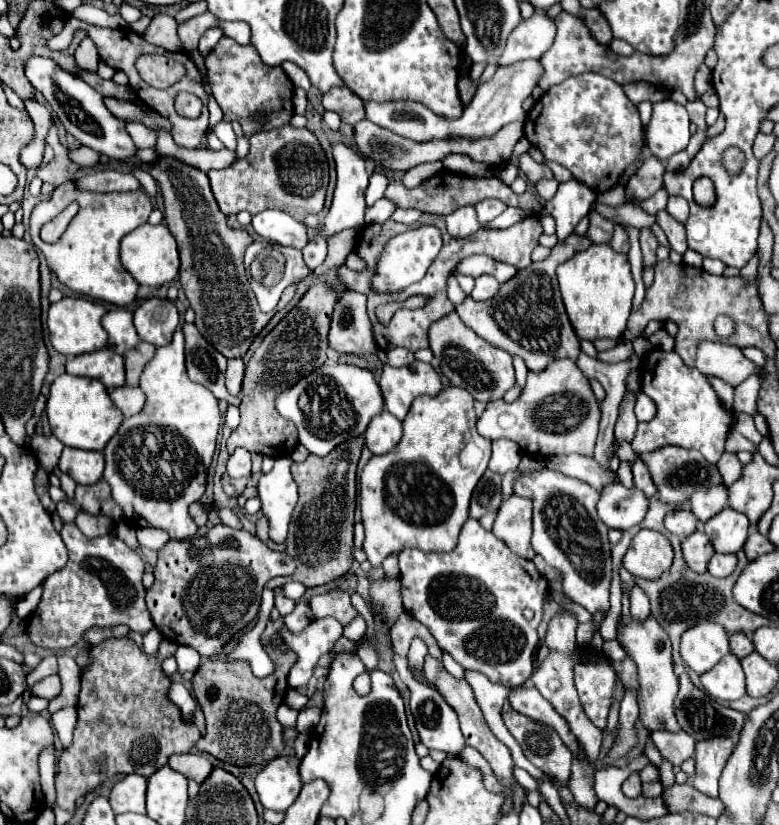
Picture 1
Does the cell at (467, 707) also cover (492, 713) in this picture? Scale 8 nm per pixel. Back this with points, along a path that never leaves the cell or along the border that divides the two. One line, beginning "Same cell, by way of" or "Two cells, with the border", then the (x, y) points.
Two cells, with the border (464, 678), (473, 688), (473, 693), (489, 729), (491, 729), (493, 735), (499, 741), (502, 741), (509, 748), (514, 766)

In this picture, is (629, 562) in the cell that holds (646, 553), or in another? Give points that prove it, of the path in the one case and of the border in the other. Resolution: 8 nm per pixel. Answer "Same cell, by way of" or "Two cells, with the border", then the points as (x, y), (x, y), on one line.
Same cell, by way of (637, 558)

